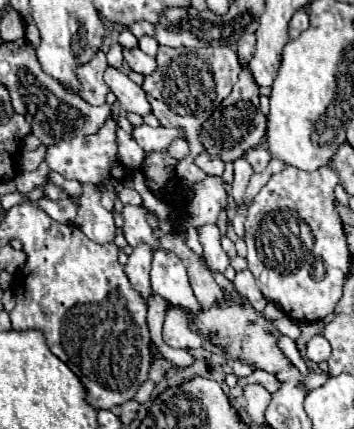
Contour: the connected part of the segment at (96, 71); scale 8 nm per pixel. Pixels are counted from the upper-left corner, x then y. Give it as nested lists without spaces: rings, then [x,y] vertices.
[[[98,51],[86,65],[78,65],[78,69],[74,69],[74,73],[80,81],[78,95],[90,105],[104,105],[106,103],[106,95],[110,91],[110,87],[102,79],[106,65],[108,65],[106,55],[102,51]]]

